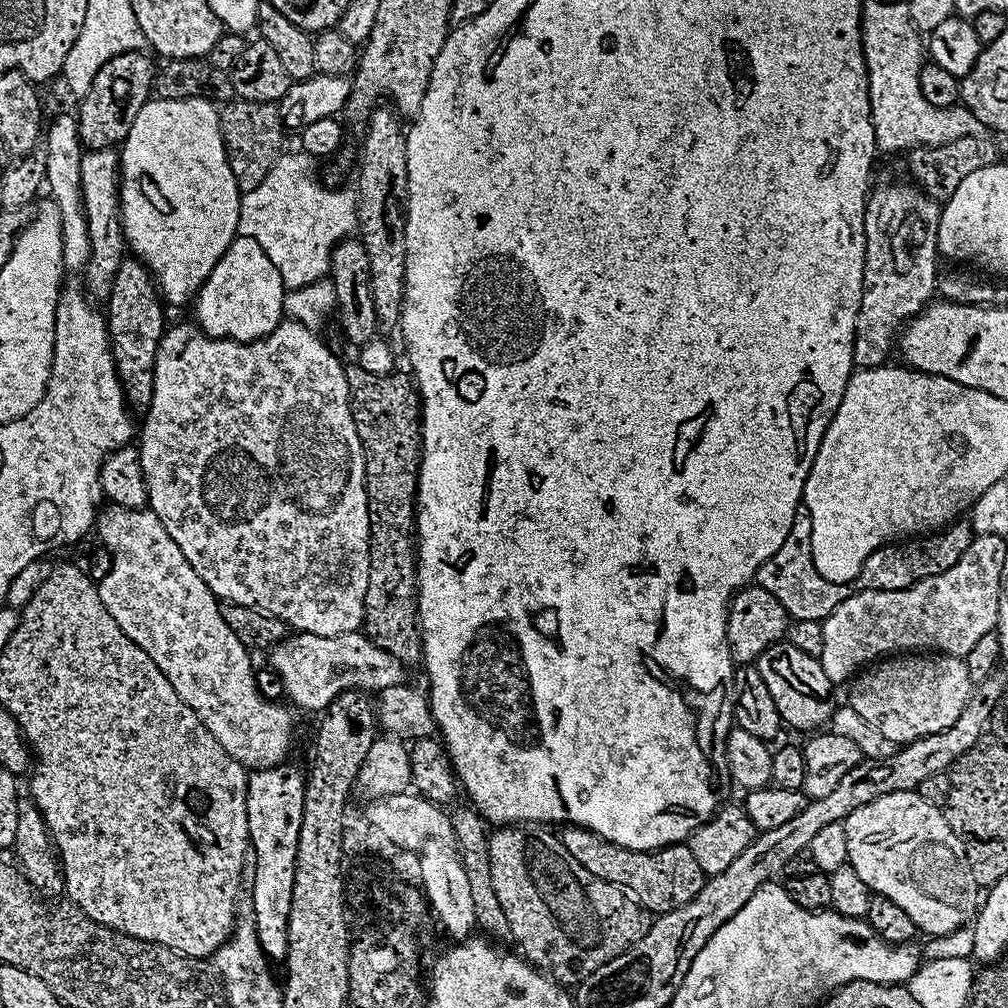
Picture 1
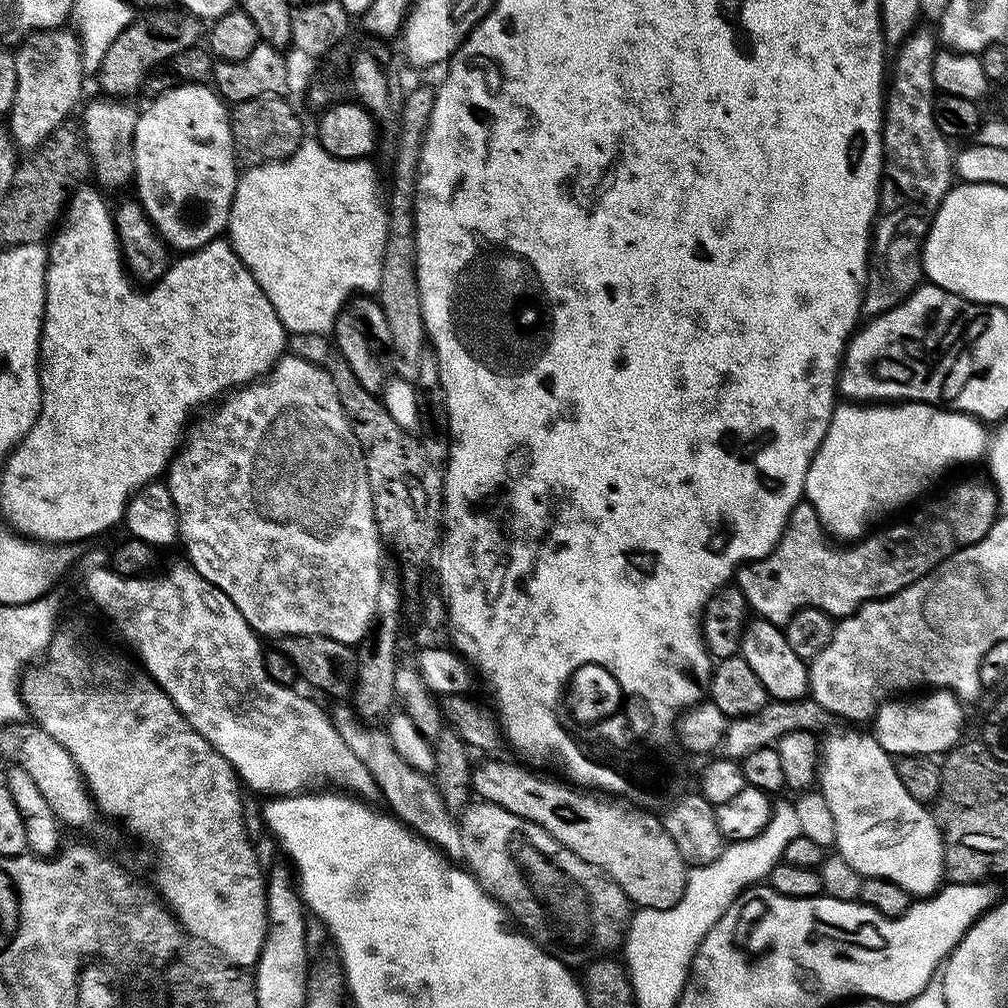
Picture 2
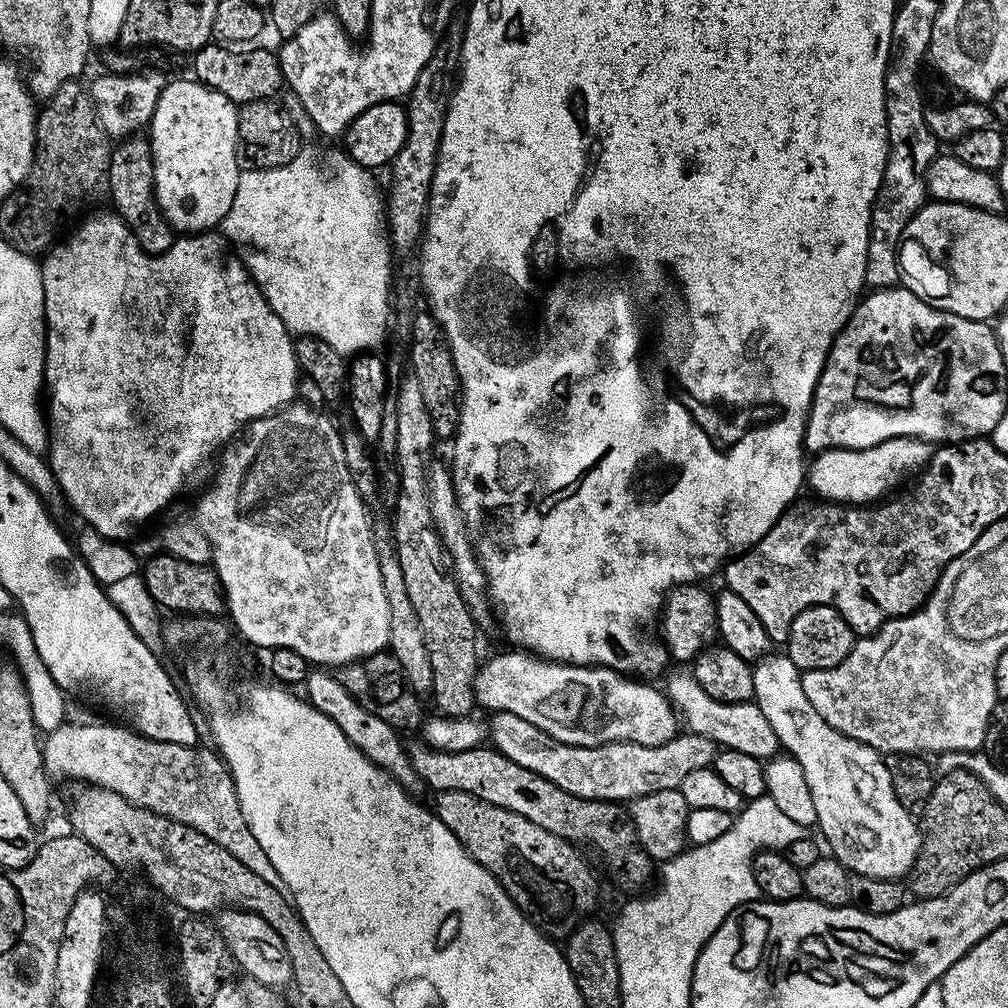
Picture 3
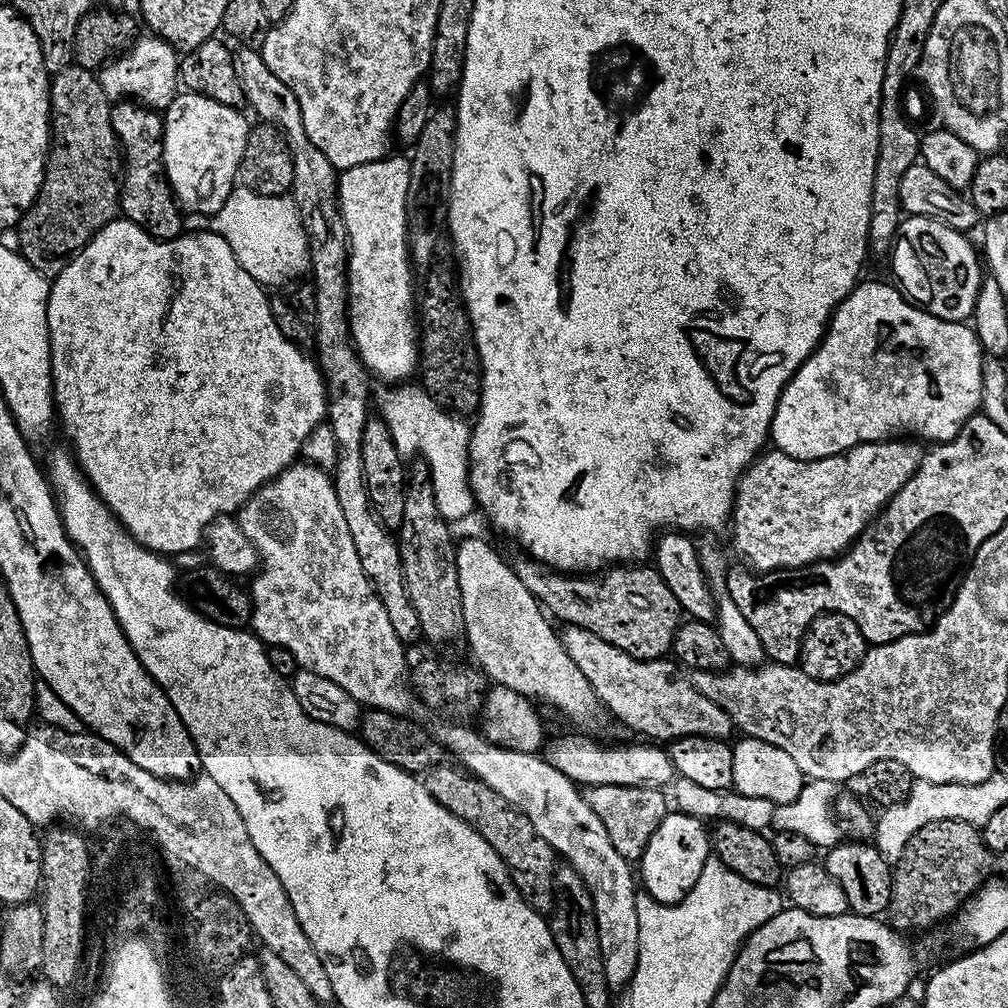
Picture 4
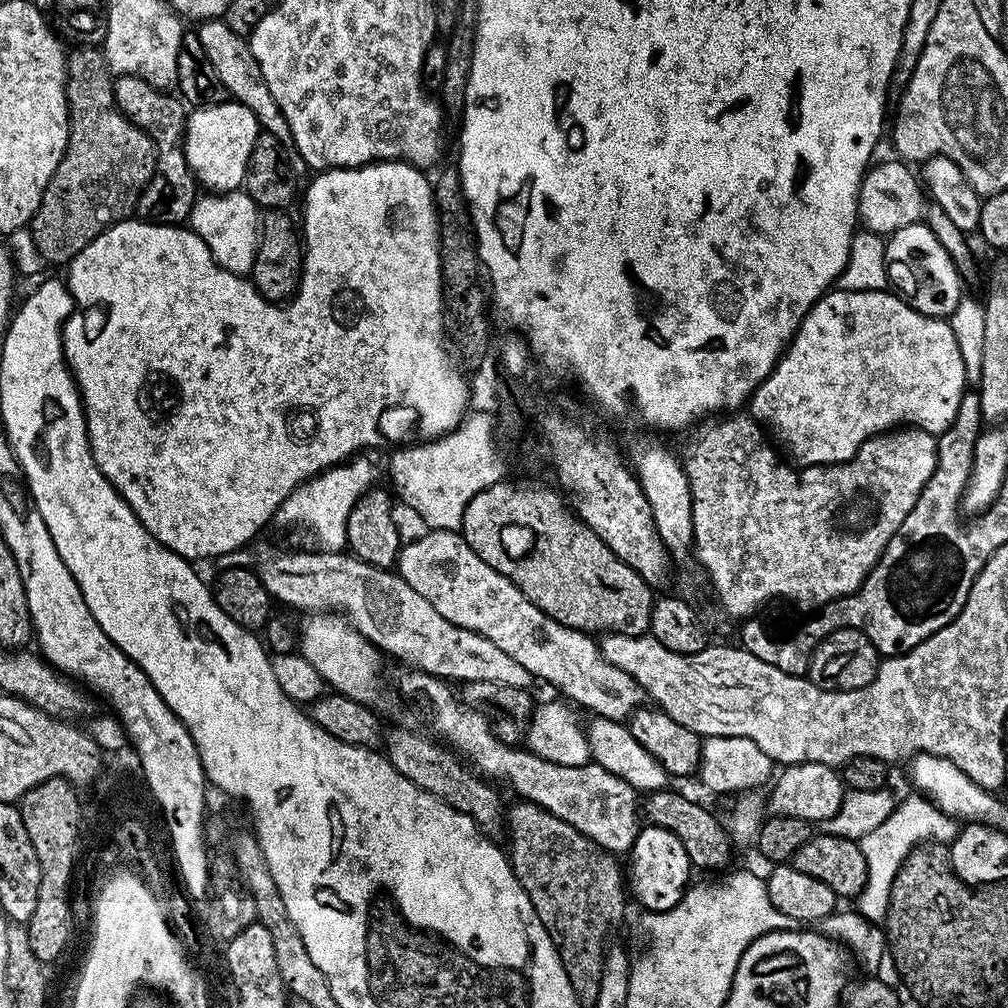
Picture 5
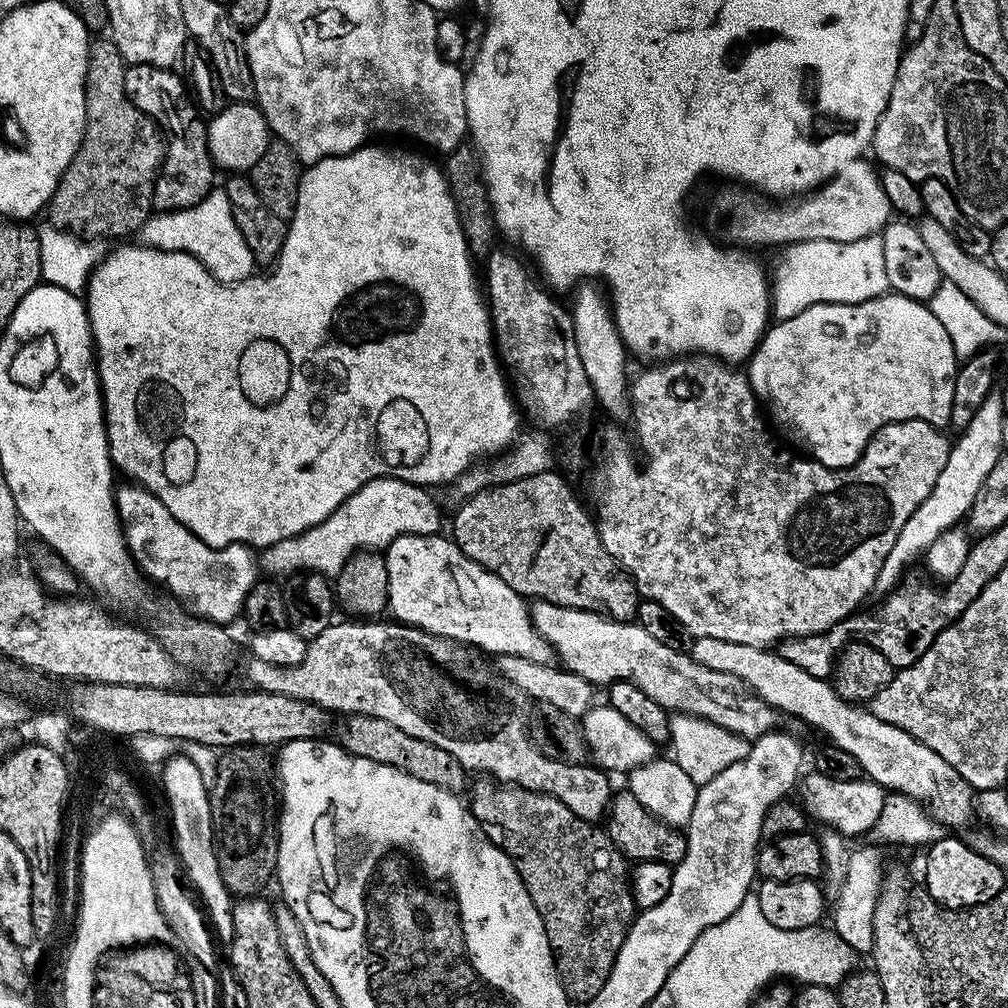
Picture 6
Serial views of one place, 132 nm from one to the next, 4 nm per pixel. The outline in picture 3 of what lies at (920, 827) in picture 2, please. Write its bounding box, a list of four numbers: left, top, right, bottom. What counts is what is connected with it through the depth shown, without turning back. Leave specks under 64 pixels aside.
[754,654,922,881]

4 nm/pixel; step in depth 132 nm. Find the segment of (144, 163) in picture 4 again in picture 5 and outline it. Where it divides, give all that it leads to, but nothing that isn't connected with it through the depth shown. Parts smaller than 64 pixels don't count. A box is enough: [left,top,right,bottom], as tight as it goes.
[112,74,198,225]

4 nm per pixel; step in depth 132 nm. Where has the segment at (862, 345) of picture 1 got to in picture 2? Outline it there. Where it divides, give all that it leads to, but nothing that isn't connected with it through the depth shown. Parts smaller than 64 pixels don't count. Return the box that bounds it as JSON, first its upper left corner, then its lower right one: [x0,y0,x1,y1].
[864,26,954,317]

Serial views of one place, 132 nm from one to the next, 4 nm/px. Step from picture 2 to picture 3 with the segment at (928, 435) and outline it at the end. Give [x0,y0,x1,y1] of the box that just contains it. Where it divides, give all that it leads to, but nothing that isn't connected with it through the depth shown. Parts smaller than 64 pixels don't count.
[806,436,933,506]

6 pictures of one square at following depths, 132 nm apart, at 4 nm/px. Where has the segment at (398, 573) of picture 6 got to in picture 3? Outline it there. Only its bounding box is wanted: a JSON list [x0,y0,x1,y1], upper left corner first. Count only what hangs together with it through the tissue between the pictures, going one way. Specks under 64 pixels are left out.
[667,671,781,762]

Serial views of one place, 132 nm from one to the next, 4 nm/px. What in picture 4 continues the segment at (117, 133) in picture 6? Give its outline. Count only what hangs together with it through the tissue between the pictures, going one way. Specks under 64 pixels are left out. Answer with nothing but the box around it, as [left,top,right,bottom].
[15,64,122,278]

